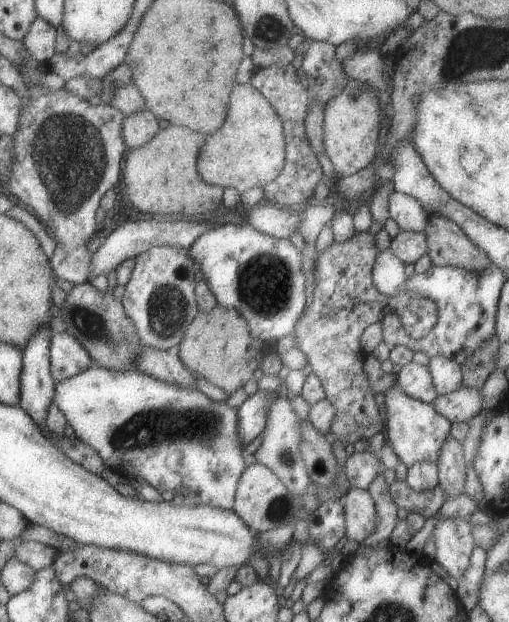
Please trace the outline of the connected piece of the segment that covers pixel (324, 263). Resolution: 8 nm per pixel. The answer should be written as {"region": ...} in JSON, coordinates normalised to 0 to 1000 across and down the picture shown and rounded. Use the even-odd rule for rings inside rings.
{"region":[[[721,373],[705,375],[705,381],[694,379],[674,397],[656,387],[650,397],[619,407],[619,429],[613,434],[617,445],[615,486],[601,498],[595,498],[583,523],[576,526],[578,556],[599,571],[607,590],[635,622],[639,643],[646,645],[658,658],[658,670],[646,686],[646,701],[640,701],[650,714],[670,709],[676,717],[684,712],[705,715],[709,706],[725,706],[754,690],[754,677],[745,669],[743,651],[733,643],[735,632],[729,629],[721,603],[711,592],[717,569],[705,555],[705,542],[717,532],[717,526],[725,526],[739,516],[747,518],[758,506],[772,503],[784,510],[792,532],[807,545],[821,547],[835,542],[859,516],[859,492],[839,477],[827,477],[823,471],[804,466],[774,476],[756,476],[733,461],[729,432],[733,432],[739,410],[735,378],[725,378]]]}

